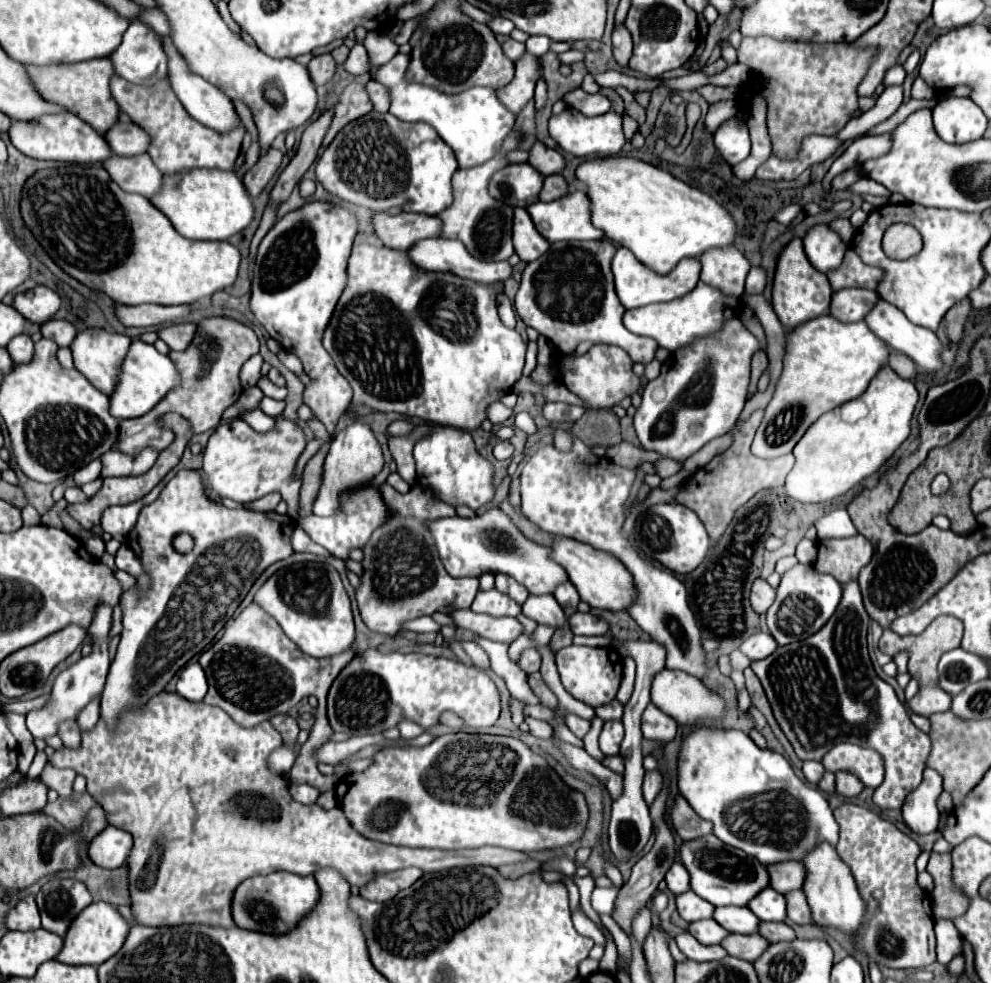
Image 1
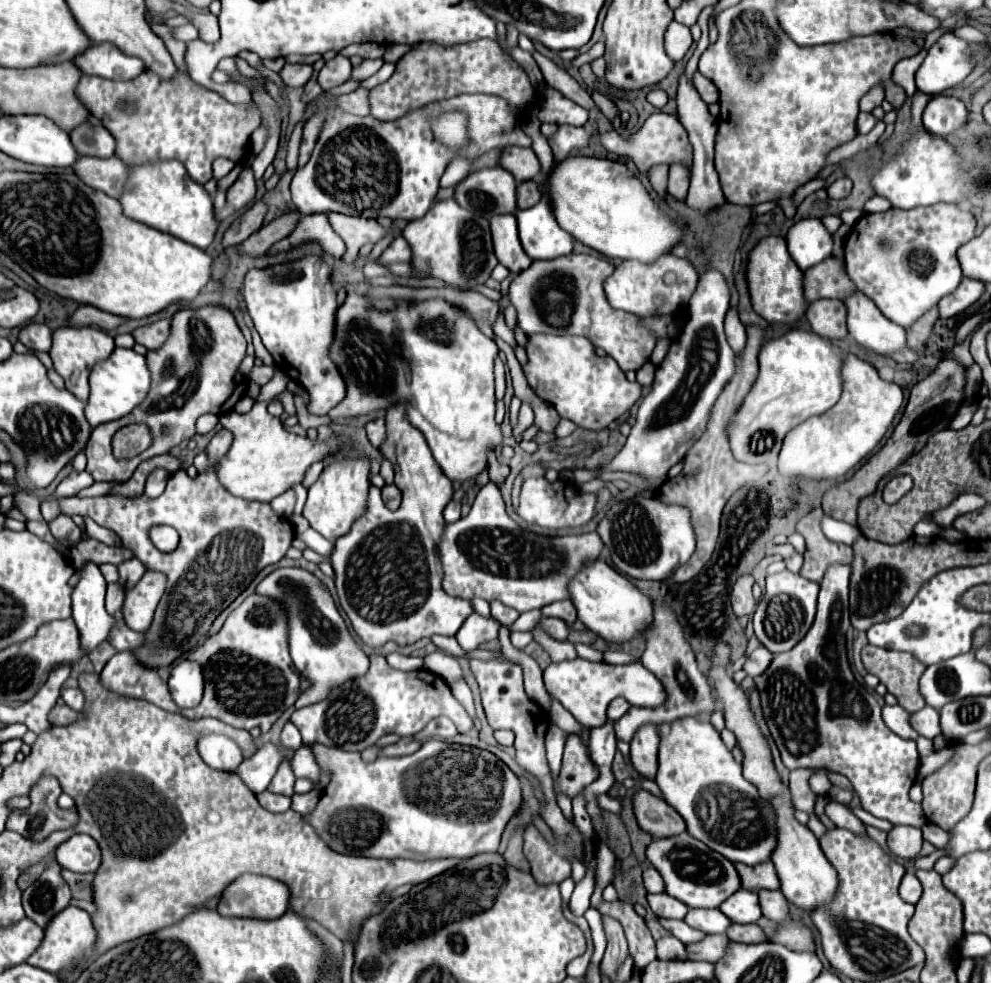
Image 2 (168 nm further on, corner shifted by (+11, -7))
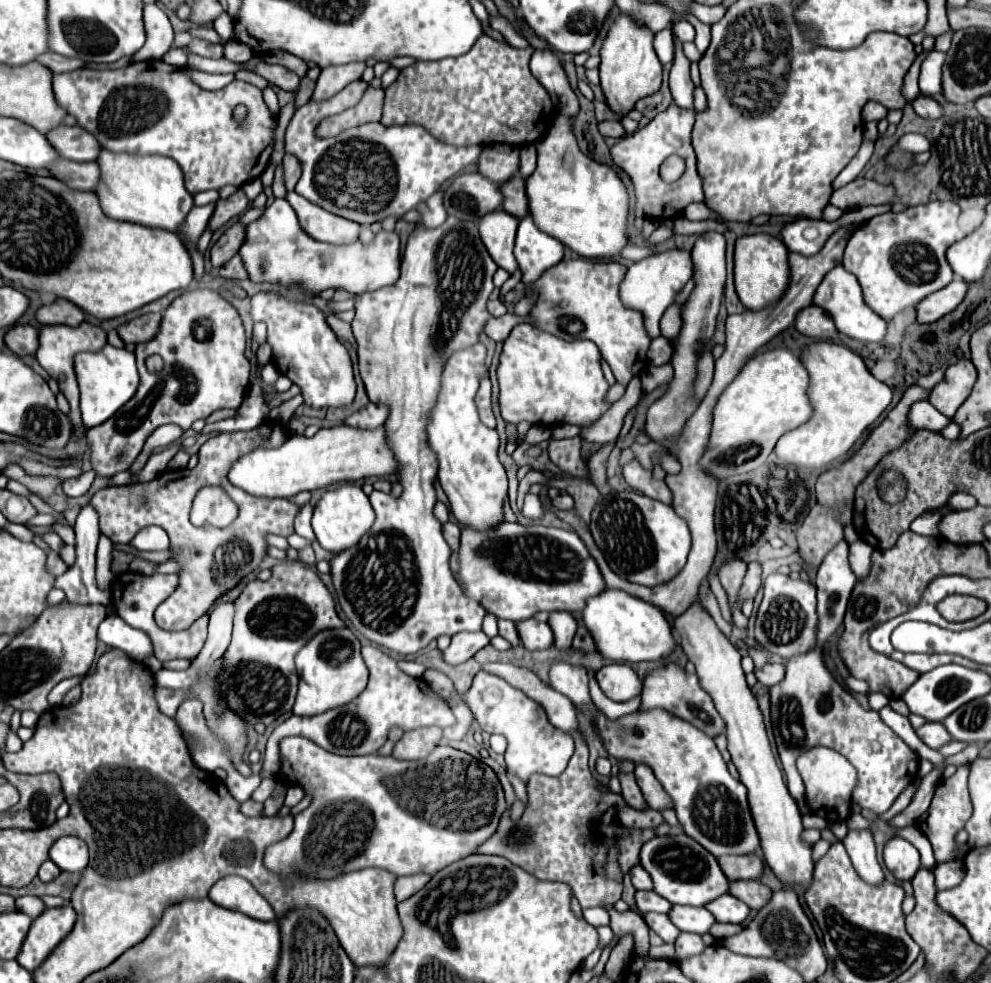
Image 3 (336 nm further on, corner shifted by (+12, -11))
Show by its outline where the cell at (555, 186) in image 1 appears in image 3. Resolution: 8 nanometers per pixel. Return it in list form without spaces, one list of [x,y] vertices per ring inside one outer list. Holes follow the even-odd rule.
[[[515,174],[515,178],[509,178],[501,184],[503,190],[503,210],[509,212],[515,218],[523,218],[529,214],[527,210],[527,194],[525,194],[525,178],[521,174]]]

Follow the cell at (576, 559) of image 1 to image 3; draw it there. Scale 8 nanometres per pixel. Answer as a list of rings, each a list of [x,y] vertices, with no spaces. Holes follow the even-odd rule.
[[[607,588],[605,592],[587,600],[583,622],[593,634],[597,650],[615,662],[657,662],[667,658],[677,642],[673,638],[671,626],[667,624],[663,612],[653,604],[647,604],[639,598],[633,598],[621,590]]]

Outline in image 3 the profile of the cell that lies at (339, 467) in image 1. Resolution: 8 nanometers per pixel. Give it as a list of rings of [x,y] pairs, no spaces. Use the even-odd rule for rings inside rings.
[[[341,484],[331,492],[325,492],[313,512],[313,530],[321,548],[331,554],[339,554],[339,550],[349,550],[351,544],[359,542],[359,538],[373,526],[375,512],[369,504],[369,498],[359,486]]]

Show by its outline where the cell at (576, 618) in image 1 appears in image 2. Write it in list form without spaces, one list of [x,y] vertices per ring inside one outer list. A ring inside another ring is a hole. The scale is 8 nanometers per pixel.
[[[542,616],[542,626],[556,640],[566,640],[568,634],[570,634],[568,624],[564,620],[560,620],[560,618],[546,618],[546,616]]]

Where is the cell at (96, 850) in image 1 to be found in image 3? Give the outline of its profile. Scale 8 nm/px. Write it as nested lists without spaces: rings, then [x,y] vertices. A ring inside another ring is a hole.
[[[63,836],[49,850],[49,858],[65,872],[81,872],[89,862],[87,844],[75,836]]]

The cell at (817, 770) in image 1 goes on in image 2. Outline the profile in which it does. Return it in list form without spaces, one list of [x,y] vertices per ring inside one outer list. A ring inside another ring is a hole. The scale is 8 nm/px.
[[[816,770],[812,776],[810,776],[810,788],[814,794],[828,794],[830,790],[830,780],[826,776],[826,770]]]

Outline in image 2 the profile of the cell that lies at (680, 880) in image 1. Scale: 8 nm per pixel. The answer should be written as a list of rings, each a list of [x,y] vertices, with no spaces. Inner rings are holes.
[[[646,866],[644,868],[644,888],[650,892],[650,894],[656,894],[656,892],[664,892],[664,880],[660,876],[660,872],[652,866]]]

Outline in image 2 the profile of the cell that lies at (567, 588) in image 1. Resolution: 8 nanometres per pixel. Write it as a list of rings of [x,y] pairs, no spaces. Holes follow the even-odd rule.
[[[560,600],[560,602],[552,602],[552,604],[544,606],[542,616],[562,618],[564,622],[568,622],[568,626],[572,626],[572,622],[576,620],[576,608],[574,608],[574,604],[570,600]]]

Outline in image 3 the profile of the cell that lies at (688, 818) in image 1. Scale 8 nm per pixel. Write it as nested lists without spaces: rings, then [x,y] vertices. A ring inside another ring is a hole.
[[[619,772],[619,782],[621,782],[621,794],[625,798],[625,802],[631,806],[631,808],[641,808],[641,806],[647,806],[645,800],[643,800],[643,794],[635,782],[635,774],[633,772]]]

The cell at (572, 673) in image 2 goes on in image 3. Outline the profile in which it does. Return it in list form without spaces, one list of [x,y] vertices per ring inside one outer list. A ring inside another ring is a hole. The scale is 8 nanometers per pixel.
[[[609,664],[595,672],[595,680],[603,694],[615,702],[625,702],[641,694],[641,680],[627,664]]]

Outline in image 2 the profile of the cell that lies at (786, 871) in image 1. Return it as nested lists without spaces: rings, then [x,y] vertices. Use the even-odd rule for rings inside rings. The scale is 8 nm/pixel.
[[[762,862],[756,866],[744,866],[744,864],[736,864],[736,870],[742,878],[742,888],[752,890],[752,892],[760,892],[760,890],[780,890],[780,882],[774,870],[774,864]]]

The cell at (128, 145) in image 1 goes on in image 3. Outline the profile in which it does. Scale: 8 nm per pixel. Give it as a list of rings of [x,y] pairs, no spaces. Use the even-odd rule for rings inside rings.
[[[57,126],[55,130],[49,130],[45,134],[47,140],[51,140],[51,146],[59,150],[61,158],[75,160],[75,162],[91,162],[99,156],[99,142],[83,128],[79,126]]]

